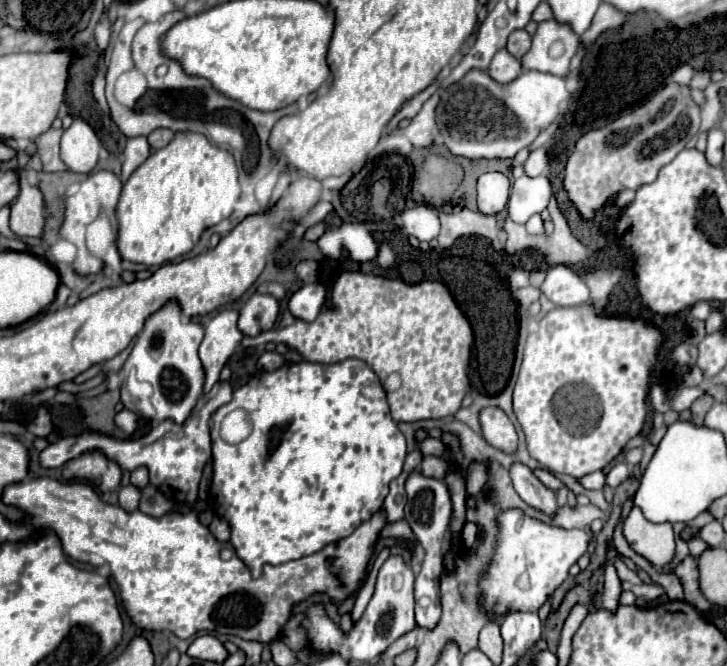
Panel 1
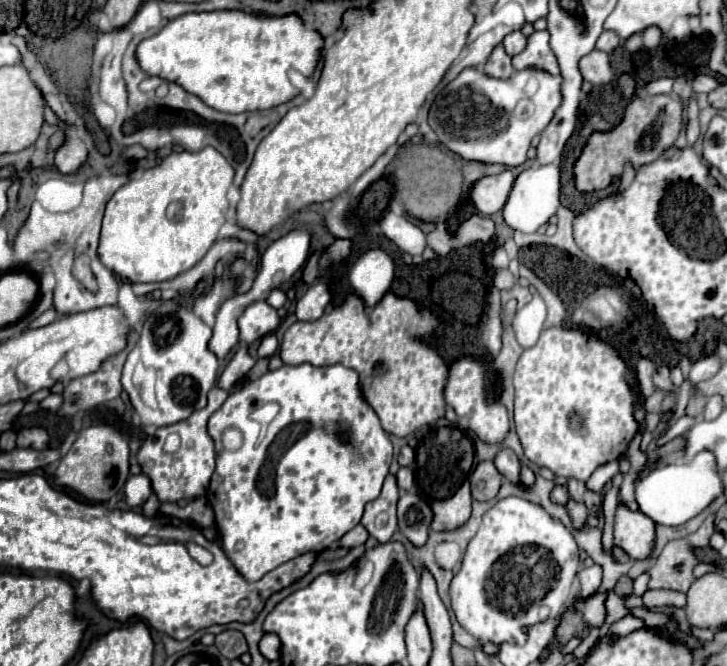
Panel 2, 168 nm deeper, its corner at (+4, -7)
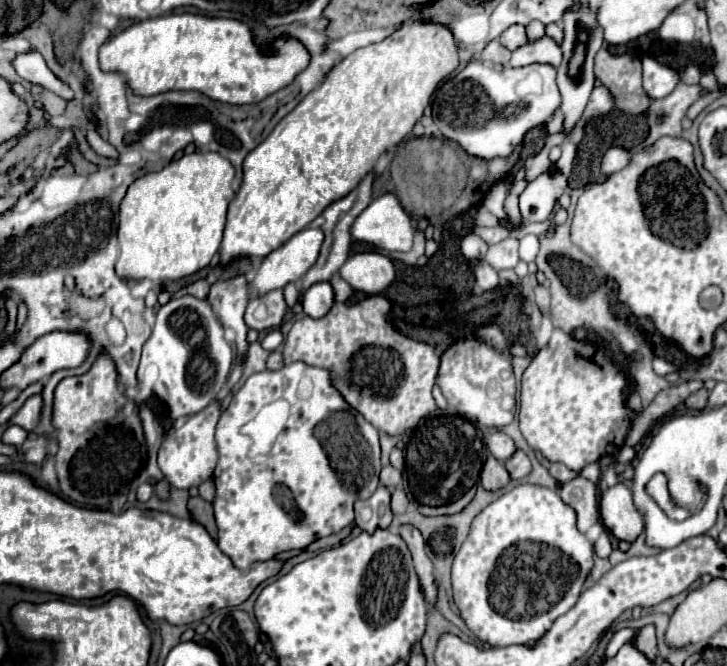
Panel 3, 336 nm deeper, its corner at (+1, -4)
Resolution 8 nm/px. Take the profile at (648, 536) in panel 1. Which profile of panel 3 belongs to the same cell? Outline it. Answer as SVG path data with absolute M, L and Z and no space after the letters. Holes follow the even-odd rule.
M617 483L601 495L599 503L603 525L619 539L633 543L643 533L643 515L633 503L633 495L627 485Z

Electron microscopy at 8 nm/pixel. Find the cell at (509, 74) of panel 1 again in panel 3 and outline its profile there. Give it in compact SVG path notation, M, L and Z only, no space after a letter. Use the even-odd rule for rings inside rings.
M491 41L483 53L481 53L483 61L493 61L499 65L505 65L511 59L511 51L507 51L507 47L503 47L499 41Z

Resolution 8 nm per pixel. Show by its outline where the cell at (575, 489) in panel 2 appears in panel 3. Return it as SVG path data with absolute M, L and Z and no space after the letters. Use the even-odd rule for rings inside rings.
M553 463L553 465L549 467L549 473L551 473L551 475L553 475L561 485L565 485L565 483L569 483L571 479L577 477L577 473L571 471L569 467L565 467L563 463Z

